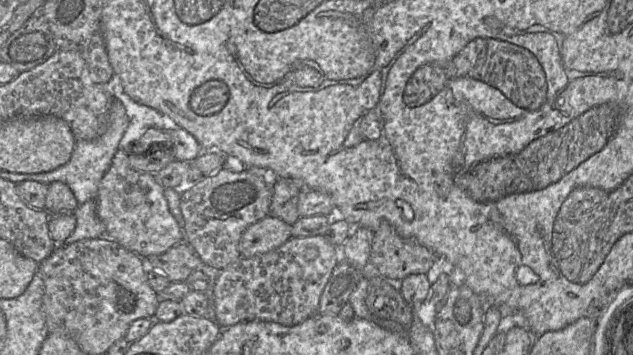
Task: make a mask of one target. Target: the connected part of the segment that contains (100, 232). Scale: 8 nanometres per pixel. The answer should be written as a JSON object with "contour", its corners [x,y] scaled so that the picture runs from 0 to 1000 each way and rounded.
{"contour":[[[150,561],[125,575],[115,603],[120,614],[118,645],[98,687],[112,687],[131,673],[169,670],[166,634],[153,603]]]}

